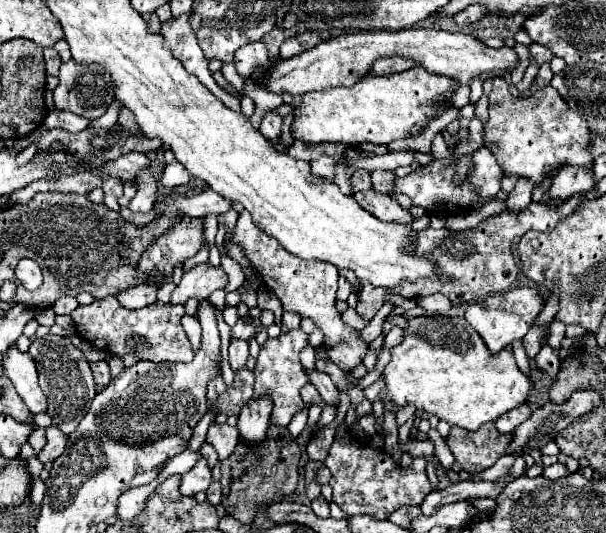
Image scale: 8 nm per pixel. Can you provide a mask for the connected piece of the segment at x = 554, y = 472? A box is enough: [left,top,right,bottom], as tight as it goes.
[543,463,573,479]

